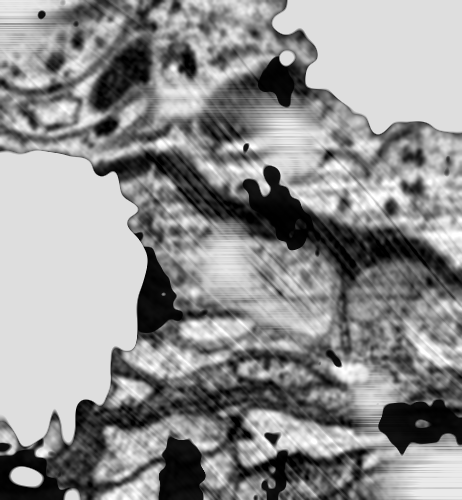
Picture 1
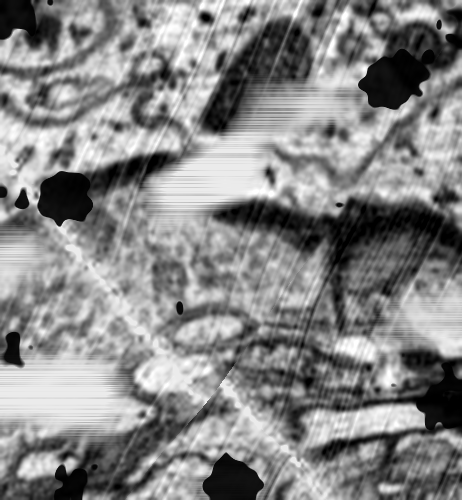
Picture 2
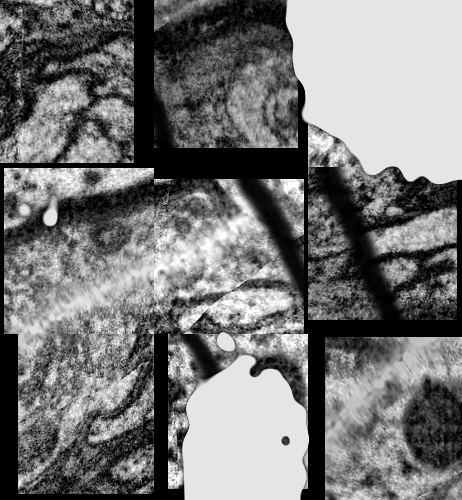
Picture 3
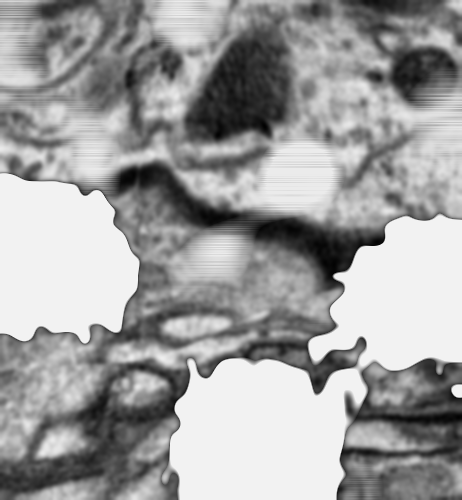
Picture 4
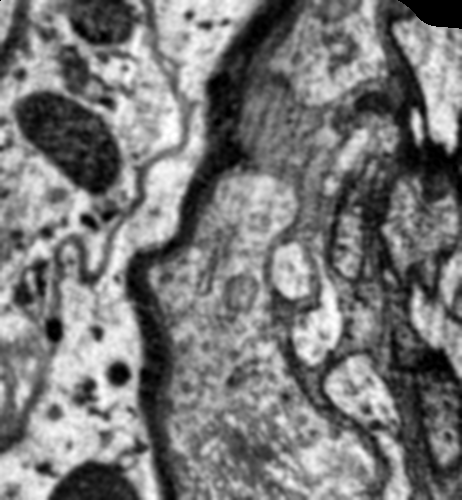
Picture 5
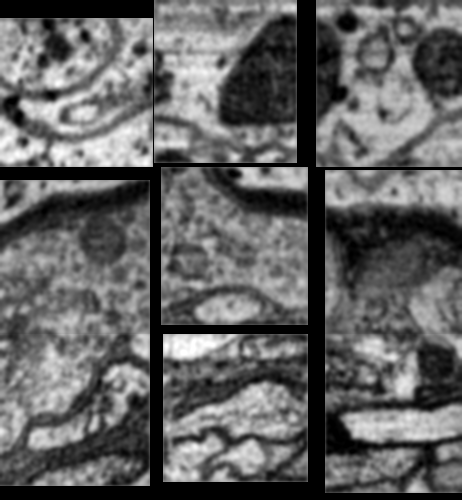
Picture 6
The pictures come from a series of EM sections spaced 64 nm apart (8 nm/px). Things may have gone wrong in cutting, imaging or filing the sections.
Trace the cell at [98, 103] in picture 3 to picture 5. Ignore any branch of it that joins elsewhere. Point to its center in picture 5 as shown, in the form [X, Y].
[461, 270]

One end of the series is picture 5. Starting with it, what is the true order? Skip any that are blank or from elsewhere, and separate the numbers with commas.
5, 3, 6, 2, 4, 1

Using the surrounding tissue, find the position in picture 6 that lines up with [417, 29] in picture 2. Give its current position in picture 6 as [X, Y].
[441, 36]

